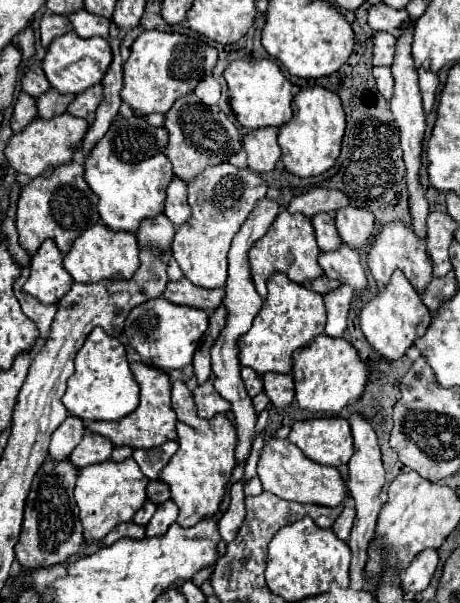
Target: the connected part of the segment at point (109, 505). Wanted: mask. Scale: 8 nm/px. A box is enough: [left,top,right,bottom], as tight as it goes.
[73,458,149,540]

